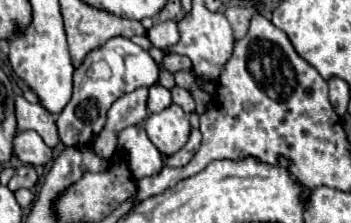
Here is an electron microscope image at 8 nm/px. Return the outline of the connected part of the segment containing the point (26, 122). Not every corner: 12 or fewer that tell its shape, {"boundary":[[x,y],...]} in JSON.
{"boundary":[[16,97],[18,131],[36,131],[48,147],[58,139],[56,117],[40,103]]}

